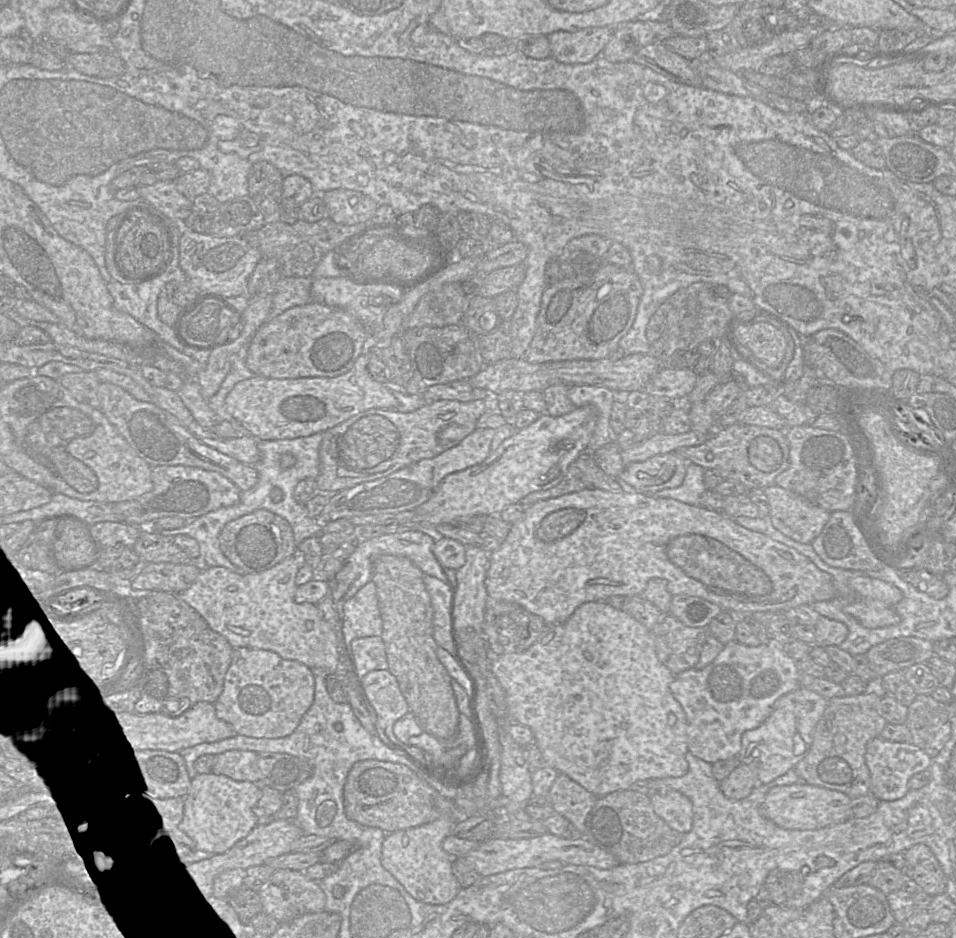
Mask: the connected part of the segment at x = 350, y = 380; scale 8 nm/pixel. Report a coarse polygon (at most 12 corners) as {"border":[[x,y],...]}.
{"border":[[368,352],[336,377],[238,382],[226,410],[257,440],[395,410]]}

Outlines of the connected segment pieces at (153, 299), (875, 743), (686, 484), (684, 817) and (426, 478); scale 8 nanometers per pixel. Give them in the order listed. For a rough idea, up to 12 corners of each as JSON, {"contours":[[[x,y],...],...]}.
{"contours":[[[170,265],[152,280],[106,283],[117,310],[151,329],[159,342],[188,352],[173,327],[158,317],[157,302],[170,281],[186,275]],[[872,739],[871,794],[895,801],[933,759],[913,743]],[[688,463],[679,487],[651,493],[628,487],[621,491],[659,498],[672,498],[701,506],[706,491],[705,470]],[[670,789],[650,796],[655,814],[685,834],[693,825],[688,797]],[[496,430],[337,492],[317,518],[413,510],[447,475],[482,463]]]}

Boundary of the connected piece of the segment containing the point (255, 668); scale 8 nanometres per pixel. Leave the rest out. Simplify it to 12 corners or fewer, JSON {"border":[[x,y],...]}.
{"border":[[233,649],[216,716],[282,738],[314,701],[305,664]]}

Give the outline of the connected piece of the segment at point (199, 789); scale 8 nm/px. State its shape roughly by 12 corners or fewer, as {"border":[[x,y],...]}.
{"border":[[212,772],[191,779],[175,830],[221,854],[257,824],[261,788]]}

